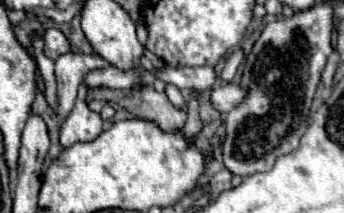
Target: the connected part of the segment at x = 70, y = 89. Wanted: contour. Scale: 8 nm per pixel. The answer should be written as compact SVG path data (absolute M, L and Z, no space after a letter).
M68 51L60 55L54 61L56 67L56 83L58 83L58 117L64 119L76 101L76 91L84 79L84 75L92 69L102 69L108 67L108 61L104 61L100 55L82 55Z

